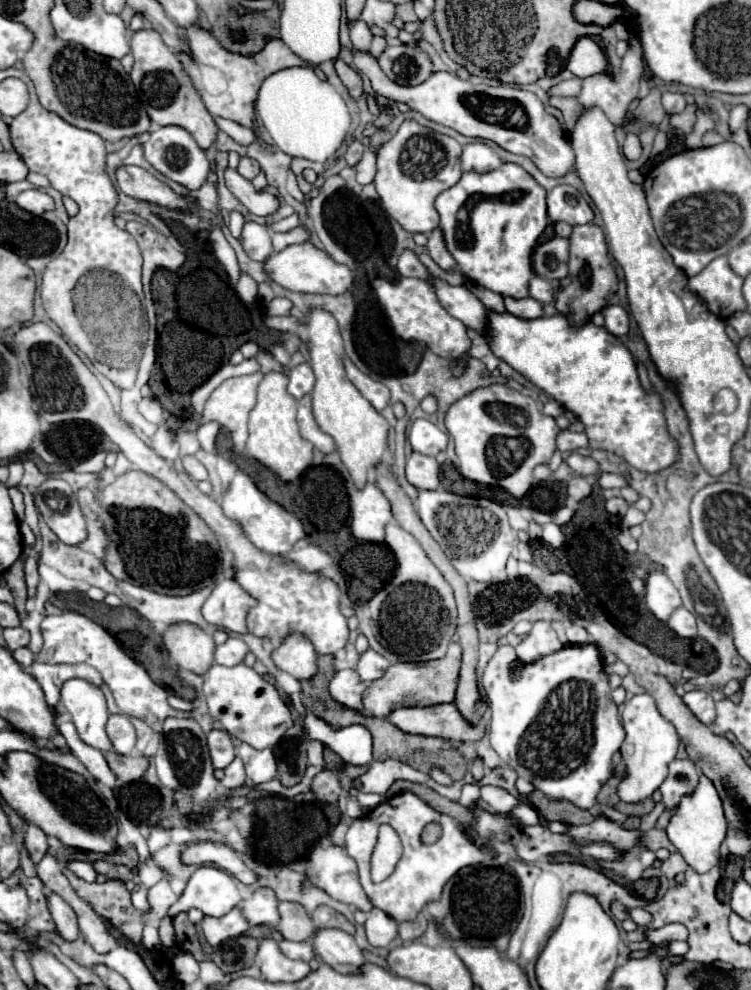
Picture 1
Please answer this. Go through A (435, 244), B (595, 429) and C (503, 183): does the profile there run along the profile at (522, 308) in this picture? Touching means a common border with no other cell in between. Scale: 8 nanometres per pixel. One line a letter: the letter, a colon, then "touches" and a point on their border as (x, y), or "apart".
A: apart
B: touches (522, 317)
C: touches (515, 297)

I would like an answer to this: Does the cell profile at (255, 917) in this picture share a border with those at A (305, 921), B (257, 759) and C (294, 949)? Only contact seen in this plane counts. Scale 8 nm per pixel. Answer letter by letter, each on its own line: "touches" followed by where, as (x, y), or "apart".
A: touches (278, 914)
B: apart
C: apart

